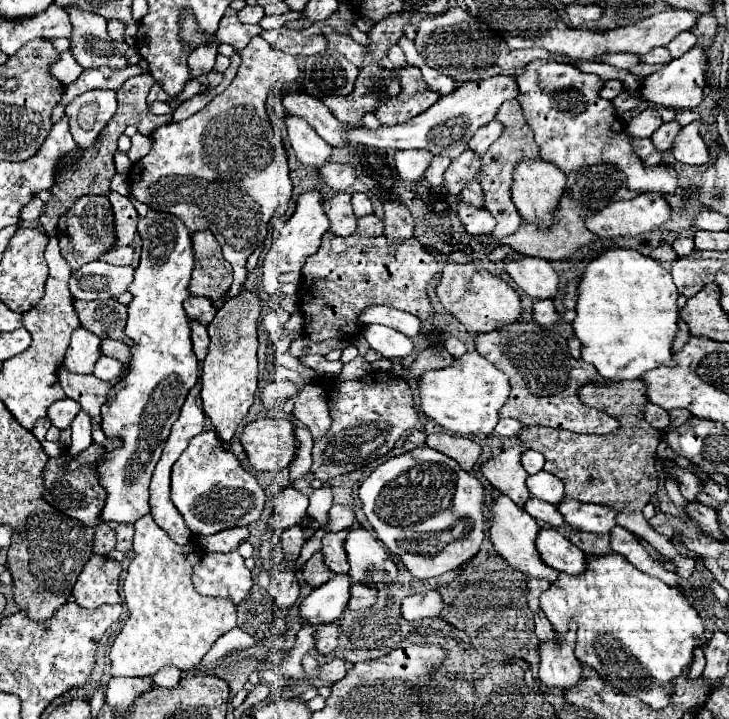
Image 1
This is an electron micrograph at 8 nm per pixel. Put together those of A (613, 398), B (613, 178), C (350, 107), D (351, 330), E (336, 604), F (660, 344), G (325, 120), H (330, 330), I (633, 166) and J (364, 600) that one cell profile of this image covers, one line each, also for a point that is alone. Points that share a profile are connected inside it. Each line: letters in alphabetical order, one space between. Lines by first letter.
A
B
C
D H
E
F
G
I
J

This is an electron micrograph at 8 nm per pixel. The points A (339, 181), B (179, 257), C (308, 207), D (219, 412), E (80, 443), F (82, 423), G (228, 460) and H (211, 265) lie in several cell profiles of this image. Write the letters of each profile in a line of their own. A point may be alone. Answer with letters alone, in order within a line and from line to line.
A
B
C
D
E F
G
H

